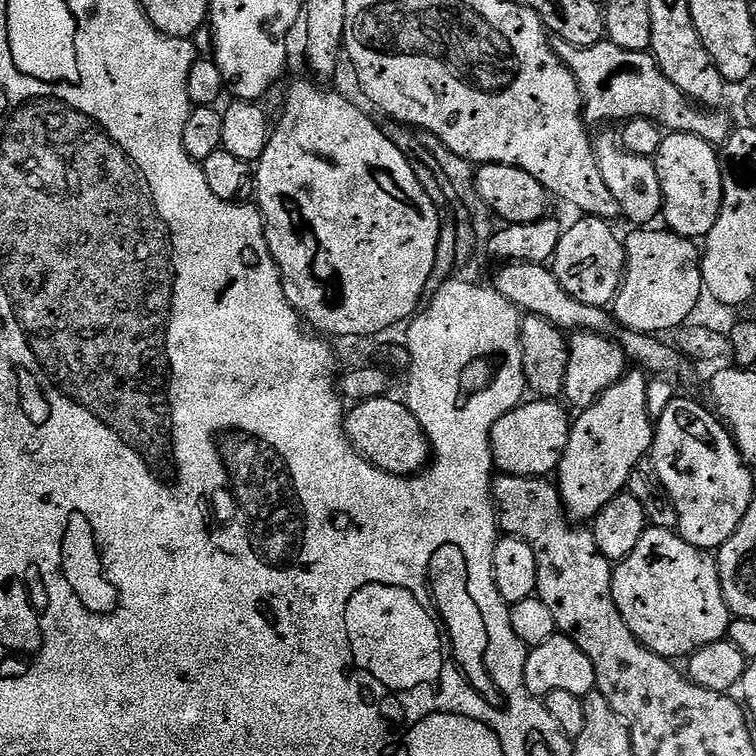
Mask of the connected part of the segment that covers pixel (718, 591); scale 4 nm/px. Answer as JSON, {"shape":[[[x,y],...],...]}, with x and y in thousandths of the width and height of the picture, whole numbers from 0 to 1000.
{"shape":[[[857,697],[844,716],[844,722],[833,728],[827,741],[819,742],[810,753],[810,784],[812,802],[823,812],[823,823],[839,839],[839,844],[865,865],[894,876],[897,870],[917,868],[929,854],[959,845],[963,828],[971,816],[963,808],[963,798],[952,774],[952,749],[940,729],[913,722],[899,710],[898,702],[886,698]]]}

